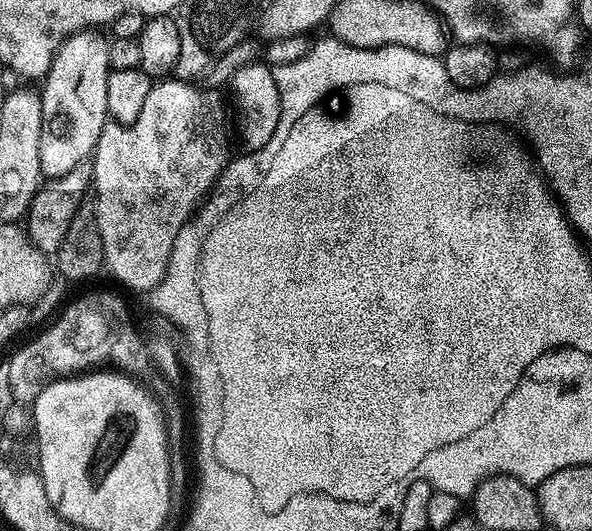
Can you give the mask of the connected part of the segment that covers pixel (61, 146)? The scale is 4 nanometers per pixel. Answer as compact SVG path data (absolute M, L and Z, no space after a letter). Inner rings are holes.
M86 30L68 36L57 51L51 70L43 77L45 88L40 89L43 102L43 130L39 134L39 162L42 177L62 176L67 174L67 170L79 166L79 162L90 159L97 148L99 134L109 120L107 110L107 78L111 71L109 40L101 37L99 33L97 30Z

